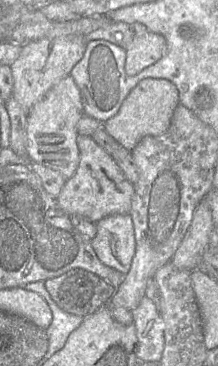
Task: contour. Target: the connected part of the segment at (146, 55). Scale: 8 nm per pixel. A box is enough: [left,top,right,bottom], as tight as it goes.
[125,31,167,76]

